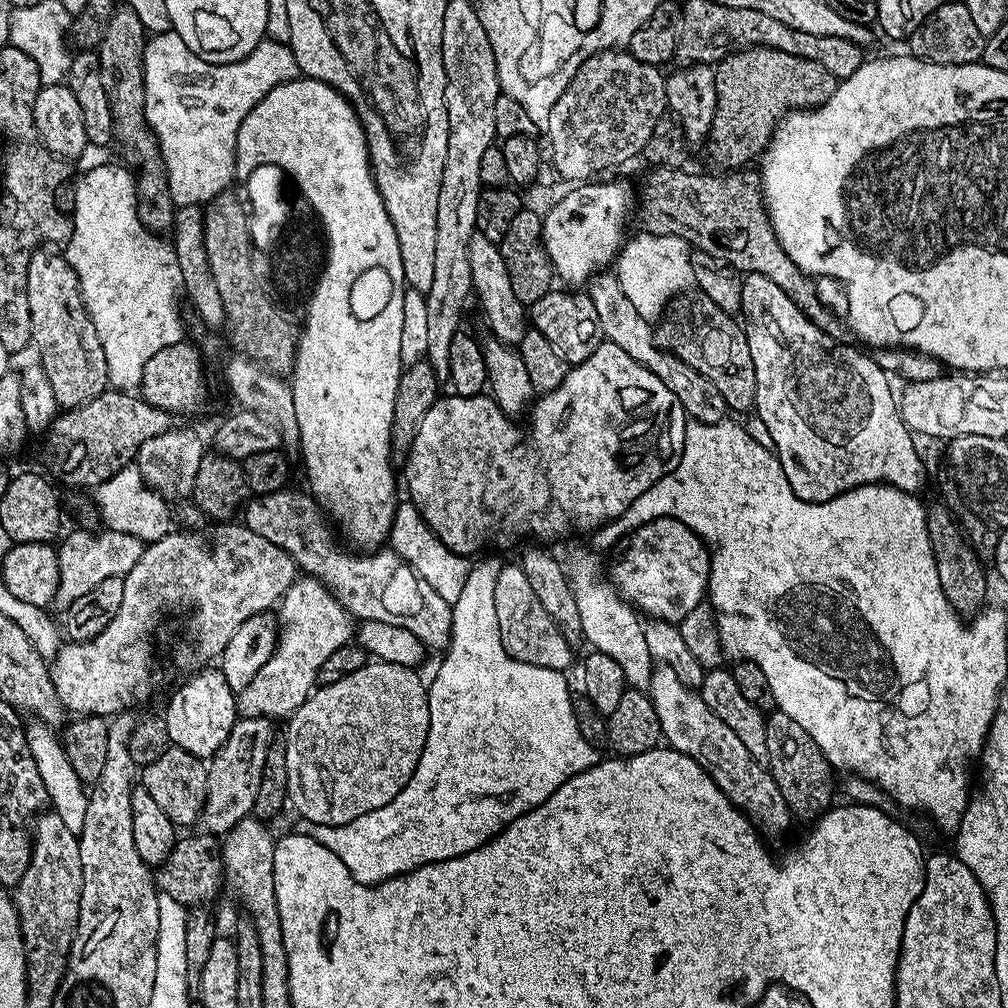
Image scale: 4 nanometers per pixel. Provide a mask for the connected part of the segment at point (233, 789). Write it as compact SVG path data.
M267 716L237 719L224 745L211 757L206 802L199 818L207 835L223 838L235 824L253 815L254 798L258 798L258 786L262 782L262 766L266 766L266 750L274 739L272 724Z

